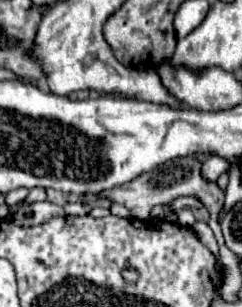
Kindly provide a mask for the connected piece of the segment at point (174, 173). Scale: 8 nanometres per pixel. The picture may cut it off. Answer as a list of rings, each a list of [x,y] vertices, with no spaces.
[[[180,157],[176,161],[168,161],[168,163],[152,169],[152,171],[148,171],[148,173],[138,175],[136,179],[124,183],[124,185],[118,185],[118,187],[112,187],[112,189],[106,189],[106,191],[100,193],[100,197],[110,199],[112,203],[124,205],[132,213],[132,217],[136,217],[136,219],[148,219],[150,217],[150,209],[154,205],[168,207],[180,195],[192,195],[192,197],[198,197],[204,203],[204,207],[210,211],[208,225],[214,231],[216,239],[220,241],[222,239],[222,231],[220,231],[218,215],[220,215],[220,211],[224,207],[224,191],[216,183],[210,183],[210,181],[202,179],[200,161],[196,157]]]

